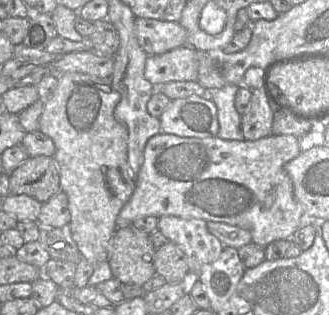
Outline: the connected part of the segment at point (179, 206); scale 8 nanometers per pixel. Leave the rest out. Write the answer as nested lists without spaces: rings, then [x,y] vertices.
[[[160,133],[152,136],[146,143],[143,152],[143,161],[136,176],[136,187],[130,199],[122,207],[117,217],[117,228],[131,226],[137,218],[144,216],[175,216],[183,219],[200,219],[210,222],[225,223],[231,226],[247,230],[251,233],[252,242],[265,248],[276,240],[291,239],[293,234],[307,221],[302,204],[294,195],[293,184],[285,171],[285,164],[300,154],[299,139],[292,135],[270,134],[256,141],[247,140],[223,140],[218,137],[194,138],[180,137],[173,134]]]

